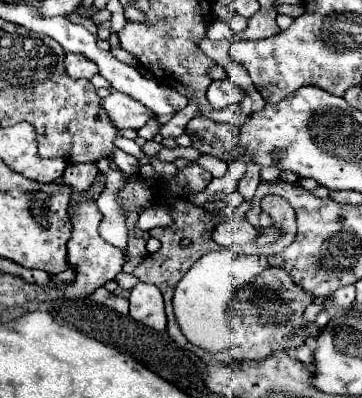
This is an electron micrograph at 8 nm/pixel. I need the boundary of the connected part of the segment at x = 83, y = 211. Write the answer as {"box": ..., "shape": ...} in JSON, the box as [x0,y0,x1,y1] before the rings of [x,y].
{"box":[64,203,124,299],"shape":[[[80,203],[72,215],[72,237],[68,241],[68,265],[74,269],[76,279],[72,285],[64,285],[64,298],[78,299],[92,295],[98,287],[104,287],[108,281],[114,281],[124,265],[124,251],[106,243],[98,235],[100,211],[96,203]]]}

